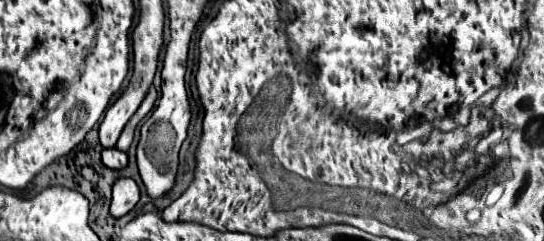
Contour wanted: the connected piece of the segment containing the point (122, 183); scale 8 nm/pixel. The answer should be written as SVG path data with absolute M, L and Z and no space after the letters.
M121 177L113 183L113 195L111 195L111 207L109 213L113 217L123 217L125 213L129 213L135 203L139 201L139 187L133 179L129 177Z

